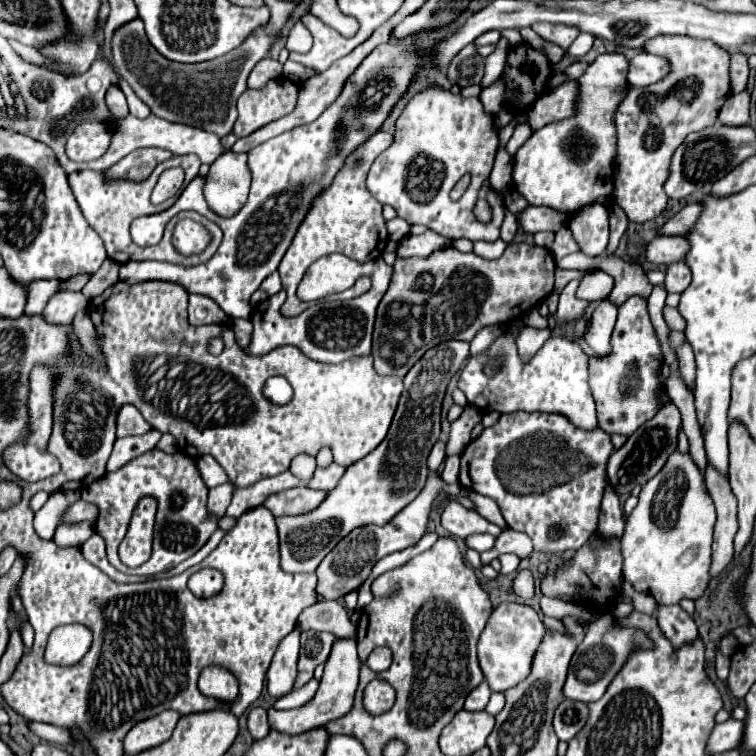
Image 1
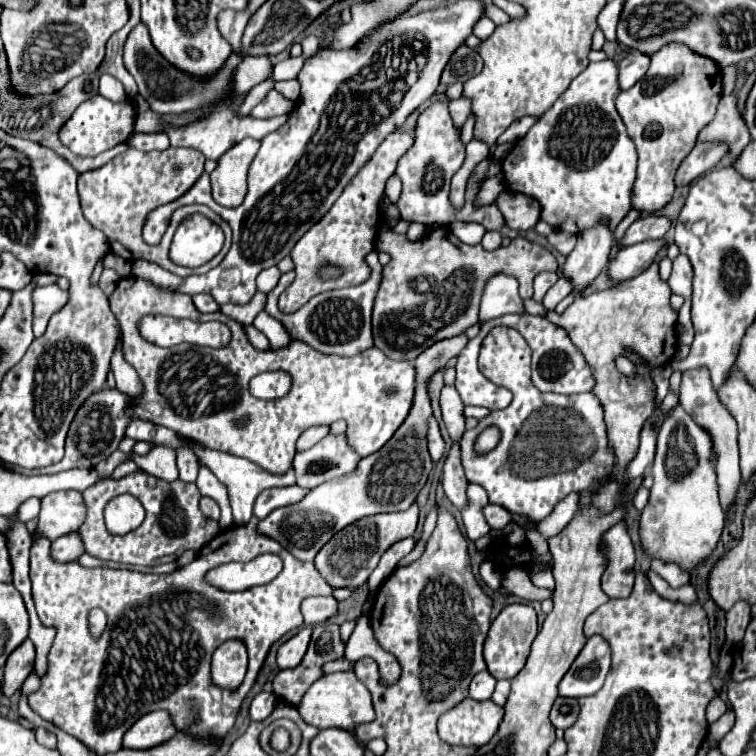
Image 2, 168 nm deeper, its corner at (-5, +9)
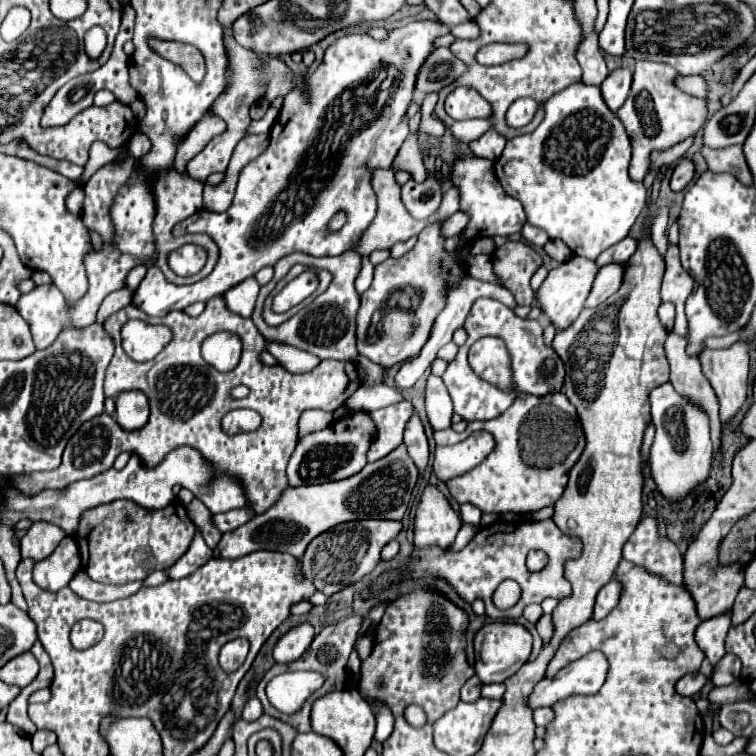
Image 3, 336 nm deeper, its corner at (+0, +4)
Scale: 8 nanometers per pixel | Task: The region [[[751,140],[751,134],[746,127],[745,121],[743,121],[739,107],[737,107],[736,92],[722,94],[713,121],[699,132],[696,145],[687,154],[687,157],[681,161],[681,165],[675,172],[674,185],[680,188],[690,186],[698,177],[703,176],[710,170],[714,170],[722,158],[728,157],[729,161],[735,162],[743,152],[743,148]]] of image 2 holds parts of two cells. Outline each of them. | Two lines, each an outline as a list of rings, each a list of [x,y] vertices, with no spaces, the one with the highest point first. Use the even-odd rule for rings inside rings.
[[[736,92],[722,94],[713,121],[699,132],[697,142],[726,144],[728,159],[735,162],[751,140],[751,134],[737,107]]]
[[[696,142],[675,172],[674,185],[680,188],[690,186],[698,177],[714,170],[722,158],[728,157],[727,151],[726,144],[721,142]]]

